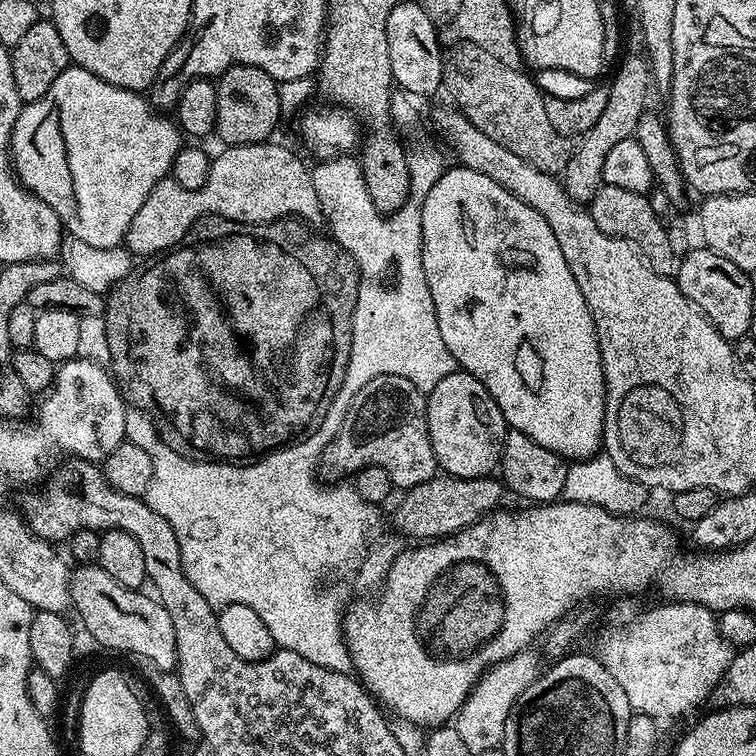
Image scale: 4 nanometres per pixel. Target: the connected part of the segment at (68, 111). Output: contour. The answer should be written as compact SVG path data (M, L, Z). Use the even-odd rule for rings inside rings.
M70 66L66 70L62 70L62 74L58 74L54 86L50 86L50 90L46 90L46 94L42 94L42 98L21 107L18 122L14 122L10 155L16 179L38 198L42 198L42 202L46 202L46 206L50 206L50 210L54 210L54 214L58 214L65 233L71 239L81 240L90 246L99 248L118 248L124 244L124 235L130 222L134 222L134 214L138 214L142 202L146 202L146 194L150 194L150 190L154 190L154 186L158 186L158 182L171 173L172 163L180 153L181 147L182 133L179 127L167 115L161 114L153 108L147 95L114 86L110 82L90 74L90 70L85 68Z

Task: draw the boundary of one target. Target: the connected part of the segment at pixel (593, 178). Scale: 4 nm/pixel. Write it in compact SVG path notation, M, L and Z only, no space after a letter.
M644 54L626 56L619 61L618 67L615 69L617 72L612 84L607 85L606 106L602 109L598 123L590 130L586 130L584 136L577 142L570 162L566 162L562 183L572 200L591 202L596 191L604 184L602 168L606 166L606 154L610 154L610 150L618 142L635 137L638 118L642 118L642 114L649 107L648 87L651 89L654 81L652 70L648 66L648 57Z

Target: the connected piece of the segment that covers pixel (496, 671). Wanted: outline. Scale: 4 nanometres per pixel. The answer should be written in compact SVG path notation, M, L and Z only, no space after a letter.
M525 650L503 660L501 664L494 664L477 682L476 687L468 695L468 701L463 704L460 711L454 717L454 727L466 746L470 746L473 754L483 754L486 750L500 748L504 742L504 731L506 730L506 718L518 702L522 690L536 681L536 677L542 668L542 660L532 650Z

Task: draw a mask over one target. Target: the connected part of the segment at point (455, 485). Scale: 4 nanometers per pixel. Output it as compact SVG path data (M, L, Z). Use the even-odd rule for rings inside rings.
M447 474L431 476L426 482L407 489L396 508L396 528L399 535L413 536L416 542L431 542L461 532L466 526L478 522L501 507L500 499L506 488L492 476L458 478Z

